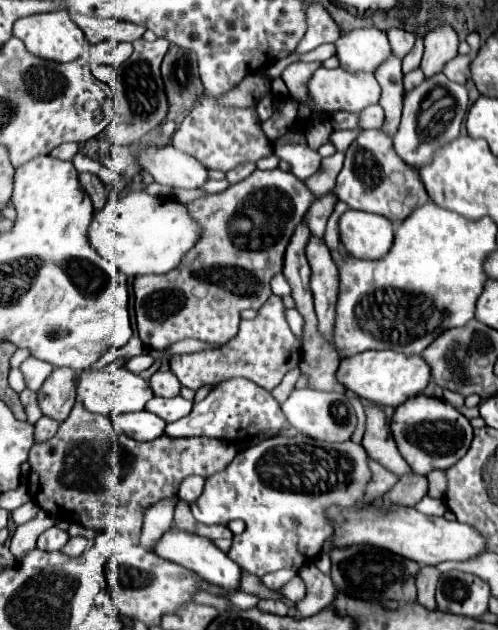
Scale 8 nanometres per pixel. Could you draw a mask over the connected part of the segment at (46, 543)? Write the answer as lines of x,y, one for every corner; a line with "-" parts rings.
50,527
38,537
38,549
40,551
60,551
68,543
68,539
70,535
66,531
58,527

